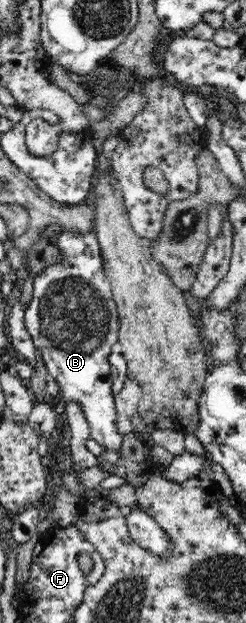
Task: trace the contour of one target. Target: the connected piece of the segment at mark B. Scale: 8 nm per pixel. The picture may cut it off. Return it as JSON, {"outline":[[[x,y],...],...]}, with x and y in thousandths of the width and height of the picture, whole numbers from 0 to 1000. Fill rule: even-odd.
{"outline":[[[264,371],[232,382],[232,400],[256,406],[256,417],[187,427],[167,440],[138,445],[138,474],[102,494],[102,526],[134,544],[138,555],[167,565],[195,604],[228,608],[244,623],[252,645],[317,645],[366,684],[366,703],[411,714],[398,748],[451,754],[492,735],[500,698],[472,682],[472,648],[455,623],[443,570],[451,555],[476,549],[480,499],[455,477],[443,445],[423,435],[423,414],[390,372],[317,376]]]}

